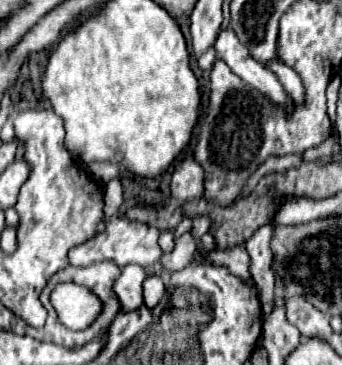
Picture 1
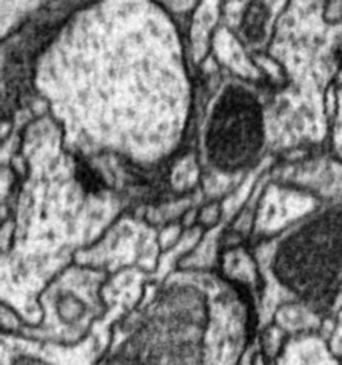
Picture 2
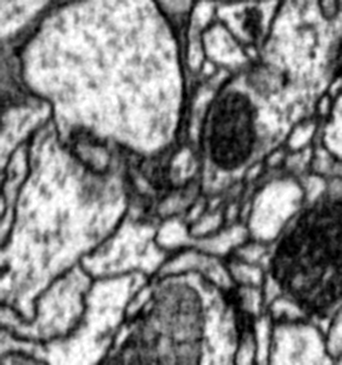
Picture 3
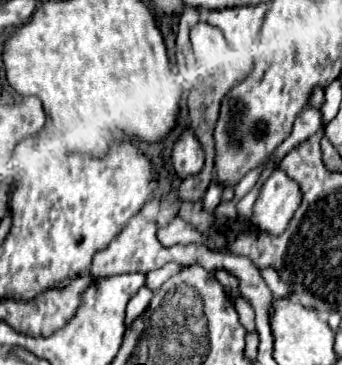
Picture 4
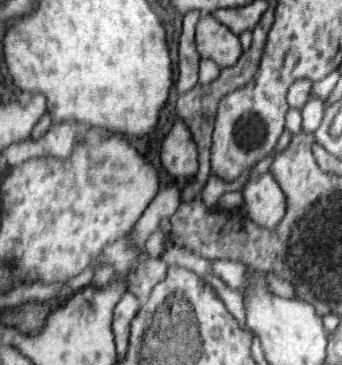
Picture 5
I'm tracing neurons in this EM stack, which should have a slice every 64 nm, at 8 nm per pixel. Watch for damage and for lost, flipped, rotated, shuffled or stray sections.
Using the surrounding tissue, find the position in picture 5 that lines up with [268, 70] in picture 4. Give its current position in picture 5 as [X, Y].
[261, 75]

